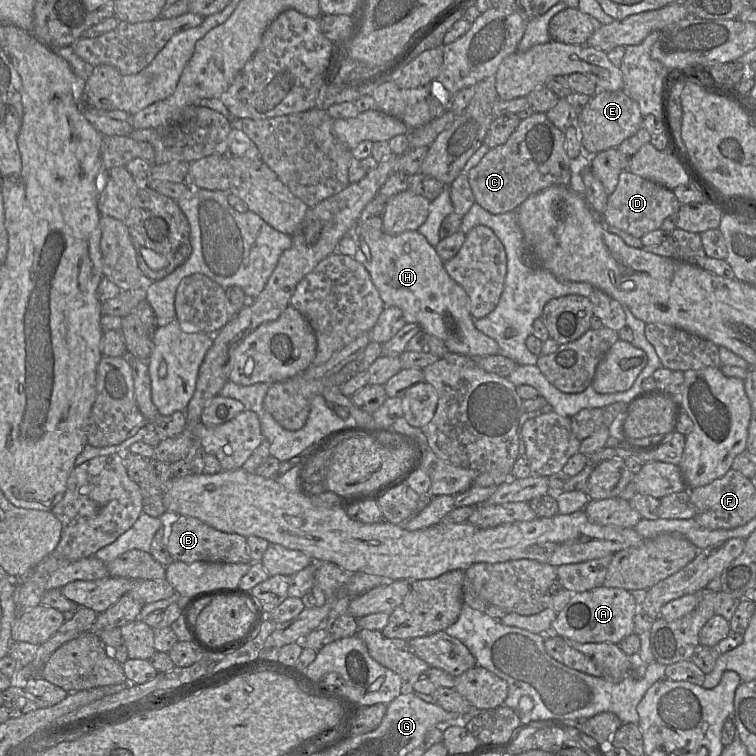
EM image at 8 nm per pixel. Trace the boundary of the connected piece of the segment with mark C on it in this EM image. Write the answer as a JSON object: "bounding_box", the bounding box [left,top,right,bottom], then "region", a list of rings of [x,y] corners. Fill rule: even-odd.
{"bounding_box":[467,112,570,214],"region":[[[535,112],[532,116],[520,121],[517,129],[503,145],[489,149],[481,161],[467,172],[467,175],[475,202],[491,214],[503,214],[516,211],[528,197],[550,186],[569,186],[570,161],[565,150],[564,133],[548,119],[546,113]]]}

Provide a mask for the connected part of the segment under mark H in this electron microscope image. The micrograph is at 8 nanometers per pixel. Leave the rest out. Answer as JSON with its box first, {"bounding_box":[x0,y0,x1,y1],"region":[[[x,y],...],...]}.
{"bounding_box":[349,224,499,358],"region":[[[357,224],[350,229],[349,234],[356,244],[354,260],[359,262],[369,273],[372,283],[379,292],[385,307],[397,307],[404,316],[406,323],[416,323],[420,330],[439,338],[451,353],[465,355],[471,358],[497,355],[499,346],[473,324],[470,313],[470,299],[465,290],[446,272],[444,262],[439,258],[435,248],[418,231],[405,231],[398,235],[388,235],[384,232],[365,232]]]}

